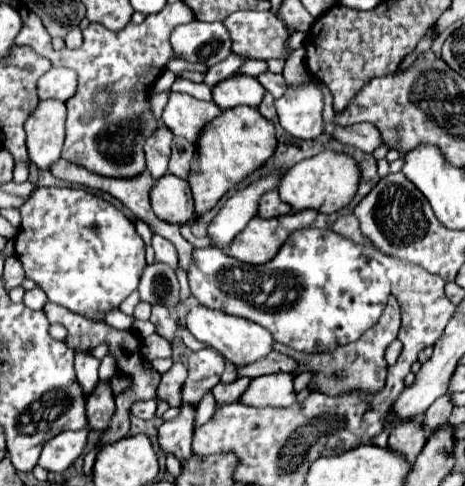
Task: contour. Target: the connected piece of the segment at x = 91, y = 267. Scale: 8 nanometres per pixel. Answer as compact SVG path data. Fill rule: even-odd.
M38 187L30 199L20 207L22 225L16 235L16 255L24 265L26 277L36 281L52 303L100 321L102 313L116 309L140 283L144 261L144 241L136 231L132 219L128 219L118 207L86 189L70 187Z

